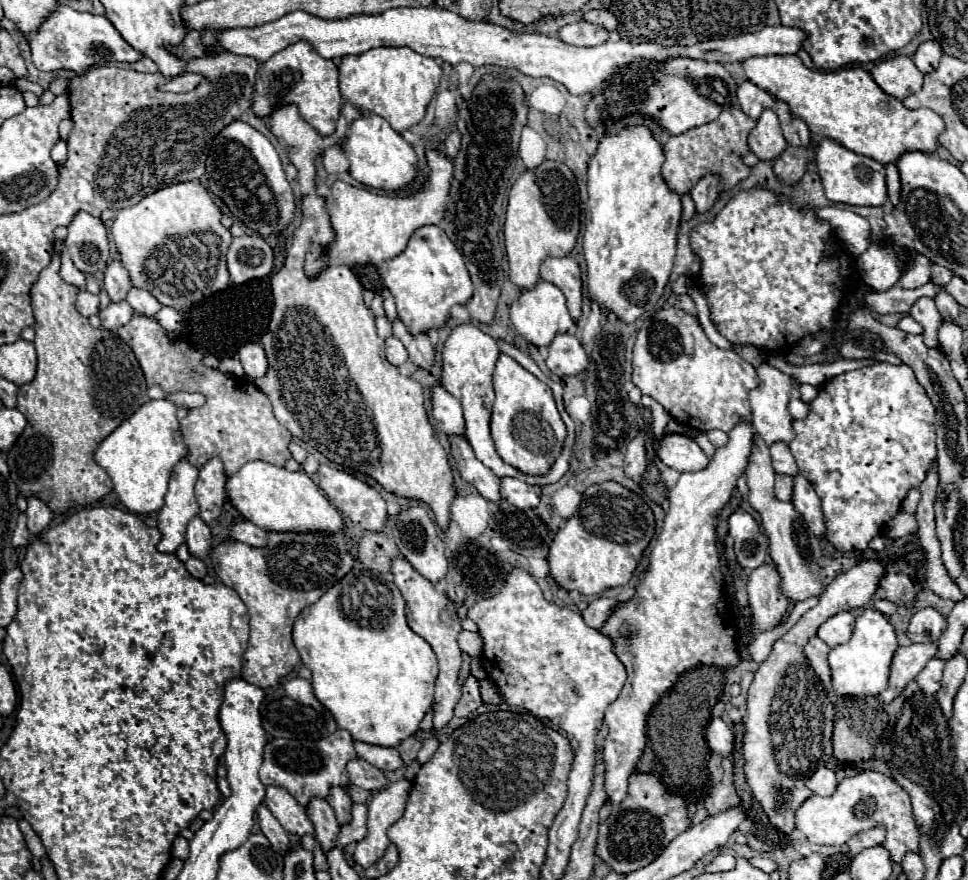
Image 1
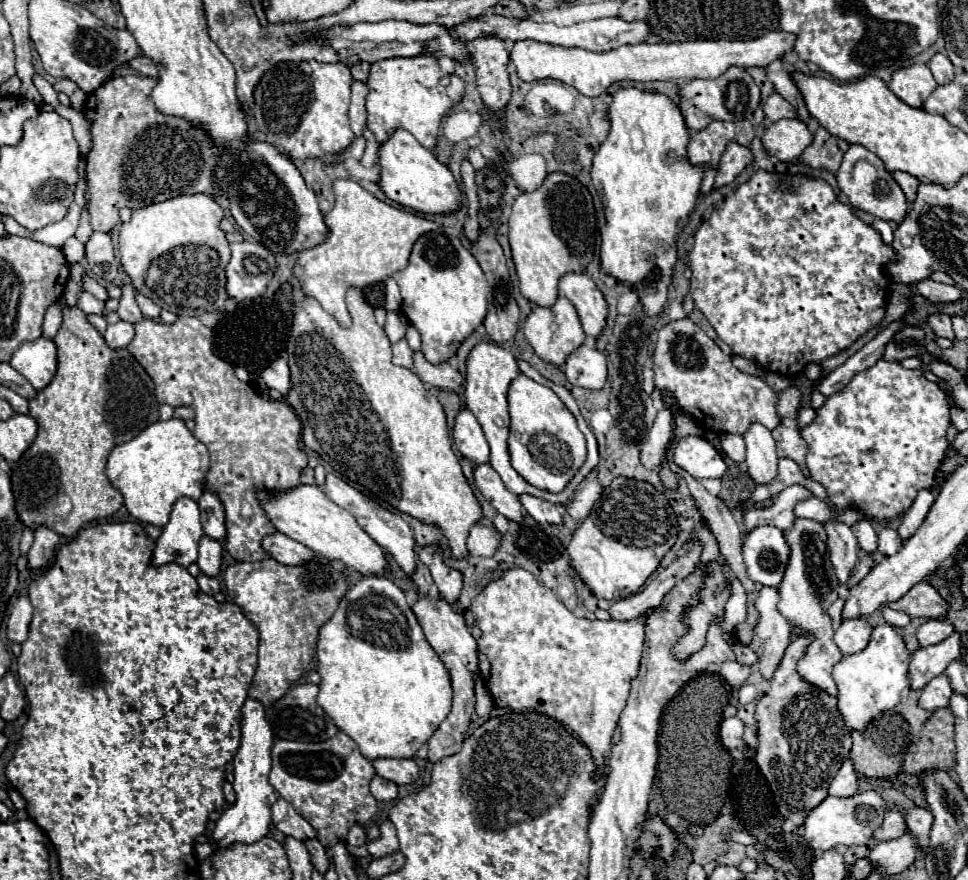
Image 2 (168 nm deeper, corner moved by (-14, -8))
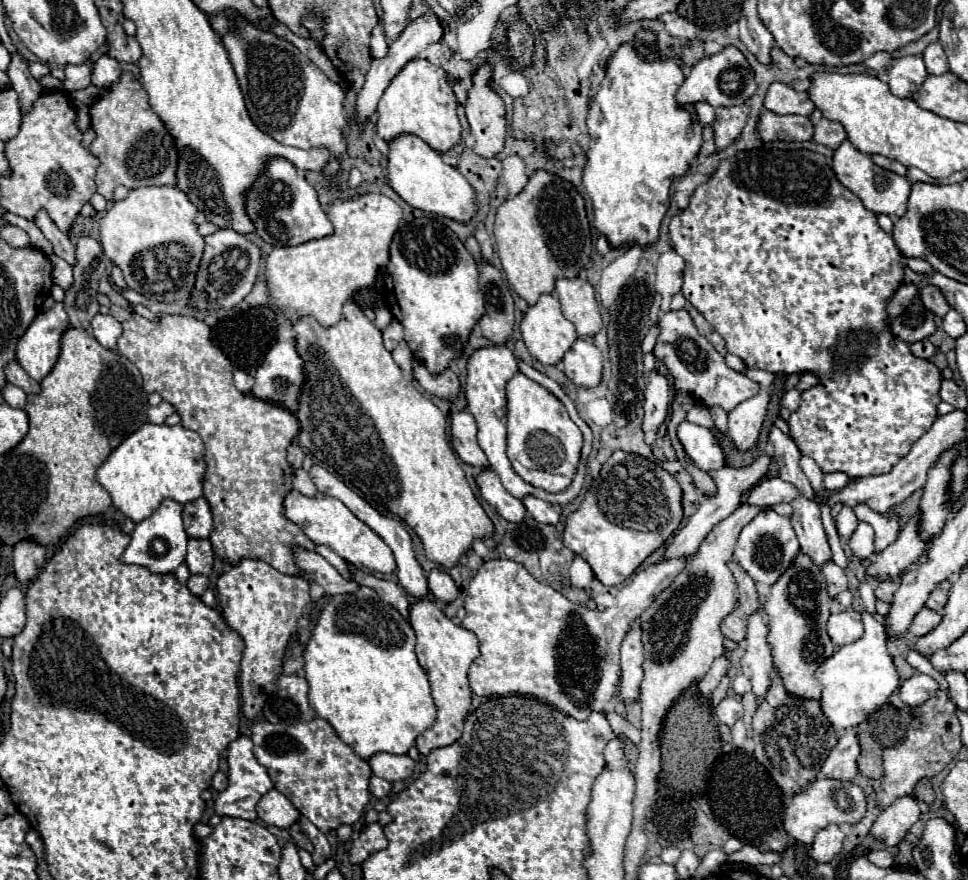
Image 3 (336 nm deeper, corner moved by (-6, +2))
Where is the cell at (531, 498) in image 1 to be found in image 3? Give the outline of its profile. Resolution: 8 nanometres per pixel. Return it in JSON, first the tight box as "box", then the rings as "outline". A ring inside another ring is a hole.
{"box":[523,496,559,524],"outline":[[[525,496],[523,506],[537,522],[543,522],[543,524],[557,524],[559,522],[559,508],[551,502],[539,500],[535,496]]]}

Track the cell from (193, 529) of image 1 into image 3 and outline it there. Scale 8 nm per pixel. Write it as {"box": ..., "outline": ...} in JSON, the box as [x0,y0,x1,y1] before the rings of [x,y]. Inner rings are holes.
{"box":[185,538,213,574],"outline":[[[191,538],[187,546],[185,564],[189,566],[191,574],[211,574],[213,570],[213,548],[209,540]]]}

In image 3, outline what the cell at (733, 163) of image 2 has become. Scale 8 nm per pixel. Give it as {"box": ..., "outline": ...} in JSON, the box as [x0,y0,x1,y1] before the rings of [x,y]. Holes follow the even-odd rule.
{"box":[713,104,749,152],"outline":[[[743,104],[743,106],[731,106],[731,108],[717,108],[715,114],[717,114],[717,120],[713,124],[715,150],[721,152],[741,136],[747,122],[749,106]]]}

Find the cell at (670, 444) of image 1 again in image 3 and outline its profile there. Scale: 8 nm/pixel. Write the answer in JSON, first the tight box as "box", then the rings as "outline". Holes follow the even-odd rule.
{"box":[677,420,725,472],"outline":[[[685,420],[677,428],[677,438],[685,448],[685,454],[691,458],[691,462],[699,470],[709,472],[709,470],[719,470],[725,466],[723,452],[711,430]]]}

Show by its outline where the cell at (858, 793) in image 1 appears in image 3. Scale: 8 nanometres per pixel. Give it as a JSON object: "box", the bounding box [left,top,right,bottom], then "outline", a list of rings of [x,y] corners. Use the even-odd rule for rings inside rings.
{"box":[783,778,867,844],"outline":[[[817,778],[815,782],[811,782],[811,786],[807,790],[793,796],[791,804],[785,810],[783,826],[795,840],[799,840],[803,844],[811,844],[815,834],[821,828],[825,828],[829,824],[837,824],[837,826],[857,824],[865,816],[865,810],[867,810],[867,798],[857,784],[829,780],[829,778]]]}

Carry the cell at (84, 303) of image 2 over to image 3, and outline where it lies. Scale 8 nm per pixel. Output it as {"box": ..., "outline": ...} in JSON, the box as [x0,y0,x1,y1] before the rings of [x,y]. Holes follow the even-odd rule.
{"box":[49,254,73,290],"outline":[[[49,254],[49,260],[51,264],[55,266],[55,284],[59,284],[63,290],[69,290],[73,286],[73,272],[71,272],[71,266],[67,262],[63,262],[59,256],[55,254]]]}

